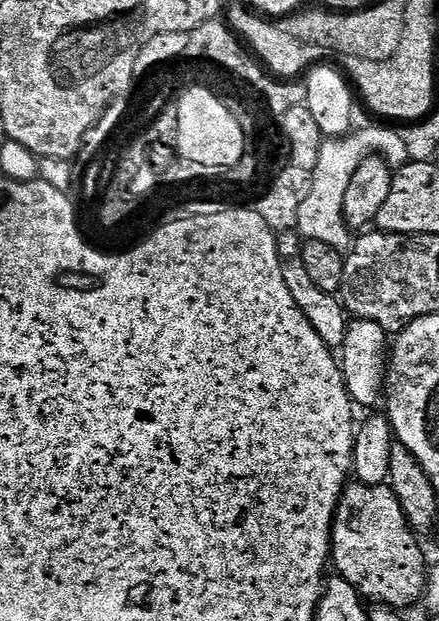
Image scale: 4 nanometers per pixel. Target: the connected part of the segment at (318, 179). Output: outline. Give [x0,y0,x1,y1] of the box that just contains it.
[297,126,411,249]

